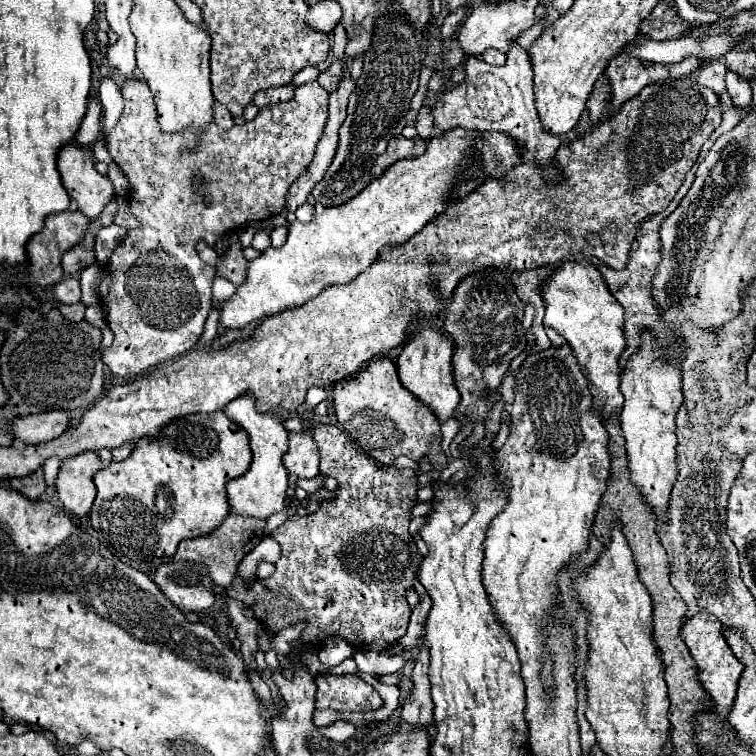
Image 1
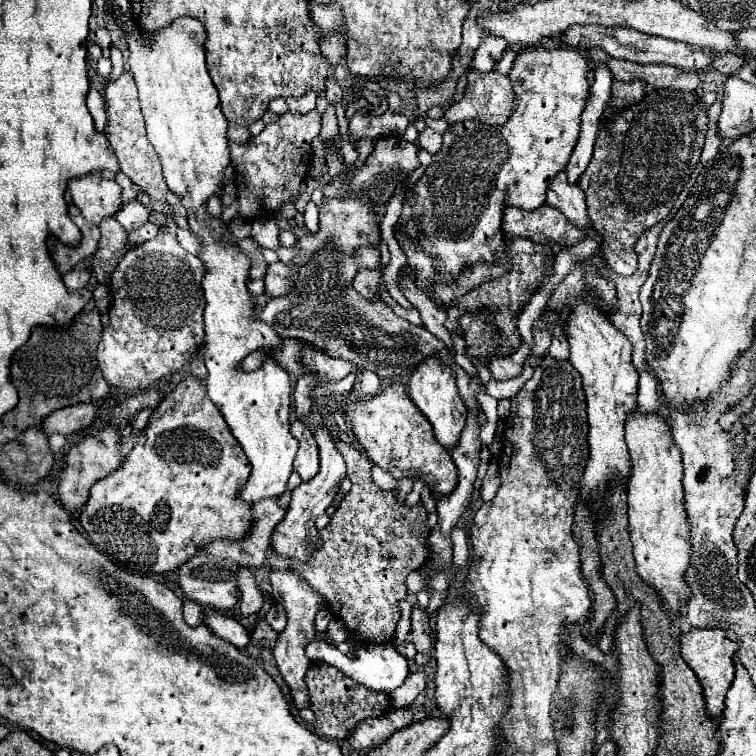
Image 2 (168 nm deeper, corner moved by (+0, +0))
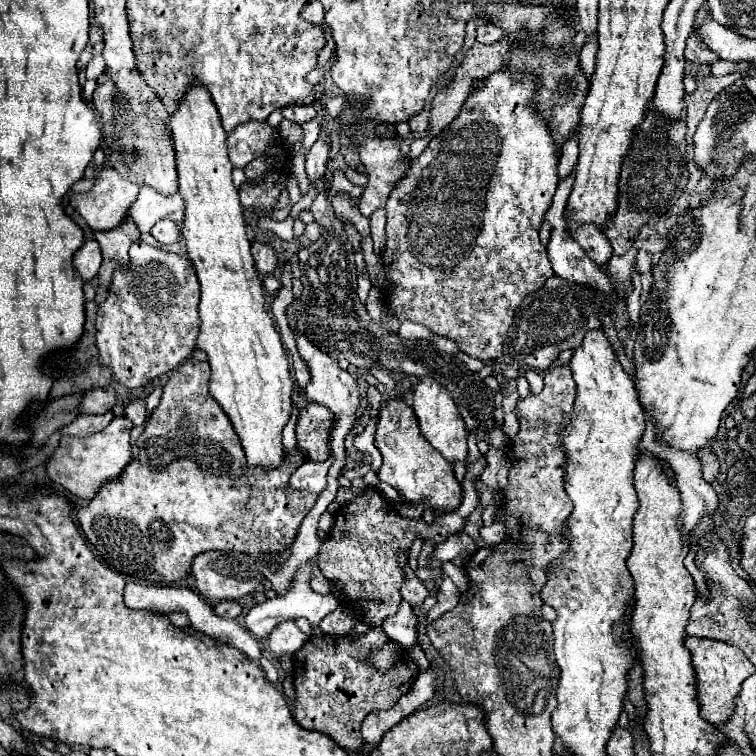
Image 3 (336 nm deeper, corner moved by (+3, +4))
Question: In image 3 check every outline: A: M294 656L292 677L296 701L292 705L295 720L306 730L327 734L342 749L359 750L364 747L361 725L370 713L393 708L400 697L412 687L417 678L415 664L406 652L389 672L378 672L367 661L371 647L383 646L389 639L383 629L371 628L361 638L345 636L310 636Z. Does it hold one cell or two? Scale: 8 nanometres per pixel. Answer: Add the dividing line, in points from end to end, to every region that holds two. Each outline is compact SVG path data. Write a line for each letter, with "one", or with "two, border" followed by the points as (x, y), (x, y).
A: one

